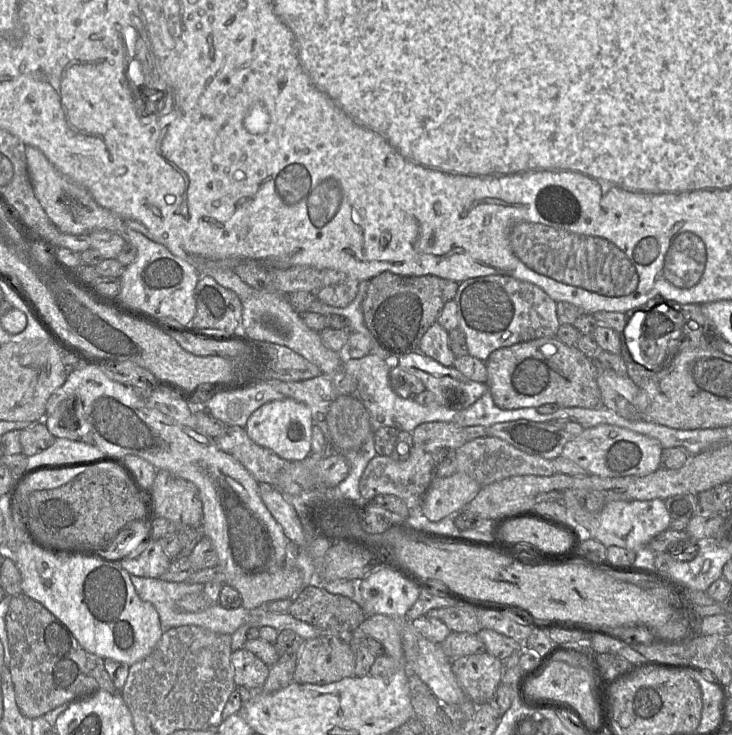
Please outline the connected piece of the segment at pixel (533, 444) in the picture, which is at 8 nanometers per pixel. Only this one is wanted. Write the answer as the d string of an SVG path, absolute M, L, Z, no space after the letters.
M518 419L489 426L488 436L500 438L528 454L553 460L561 454L565 444L584 429L580 423L570 419L544 422Z

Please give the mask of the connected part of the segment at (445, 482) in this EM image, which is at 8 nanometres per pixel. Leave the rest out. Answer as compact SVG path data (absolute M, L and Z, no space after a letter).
M464 472L434 477L421 503L422 519L437 522L452 517L468 504L481 486Z

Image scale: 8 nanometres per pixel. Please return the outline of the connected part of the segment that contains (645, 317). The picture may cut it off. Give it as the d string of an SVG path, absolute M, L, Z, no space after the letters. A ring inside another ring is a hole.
M654 303L643 312L638 311L628 322L621 333L621 341L627 346L629 352L636 362L649 370L658 371L681 349L681 335L684 318L681 311L674 309L672 303Z

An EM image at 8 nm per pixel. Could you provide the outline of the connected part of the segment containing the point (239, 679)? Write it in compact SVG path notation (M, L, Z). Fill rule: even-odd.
M241 648L231 654L236 686L258 691L266 682L270 667L247 649Z

